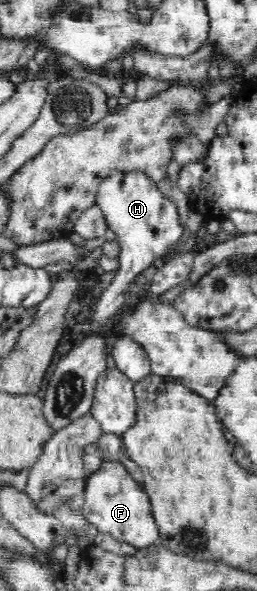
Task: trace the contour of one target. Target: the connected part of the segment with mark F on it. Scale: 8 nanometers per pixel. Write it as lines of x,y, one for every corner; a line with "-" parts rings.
104,461
98,471
87,477
83,493
82,515
92,530
110,534
114,543
122,541
137,550
159,544
158,524
152,515
148,492
121,462

